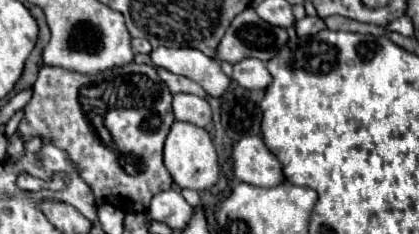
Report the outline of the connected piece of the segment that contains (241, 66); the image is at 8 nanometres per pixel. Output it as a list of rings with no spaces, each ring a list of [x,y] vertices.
[[[247,57],[233,65],[233,79],[245,89],[265,89],[271,83],[271,75],[263,61]]]

